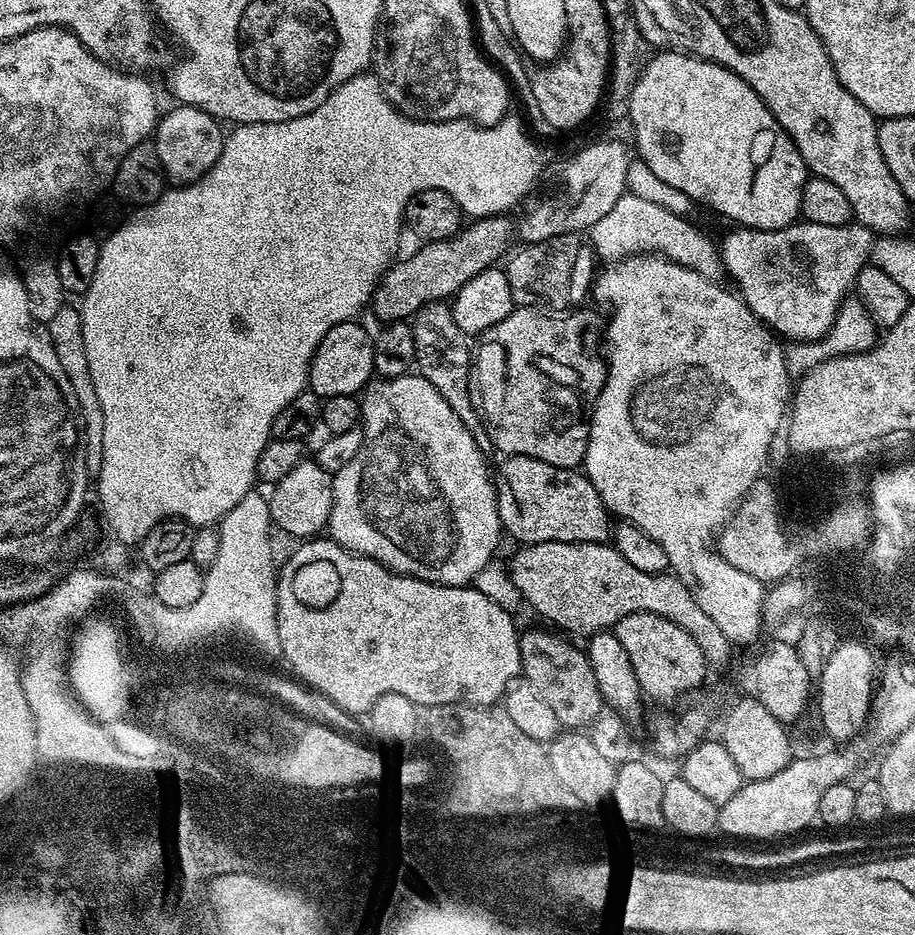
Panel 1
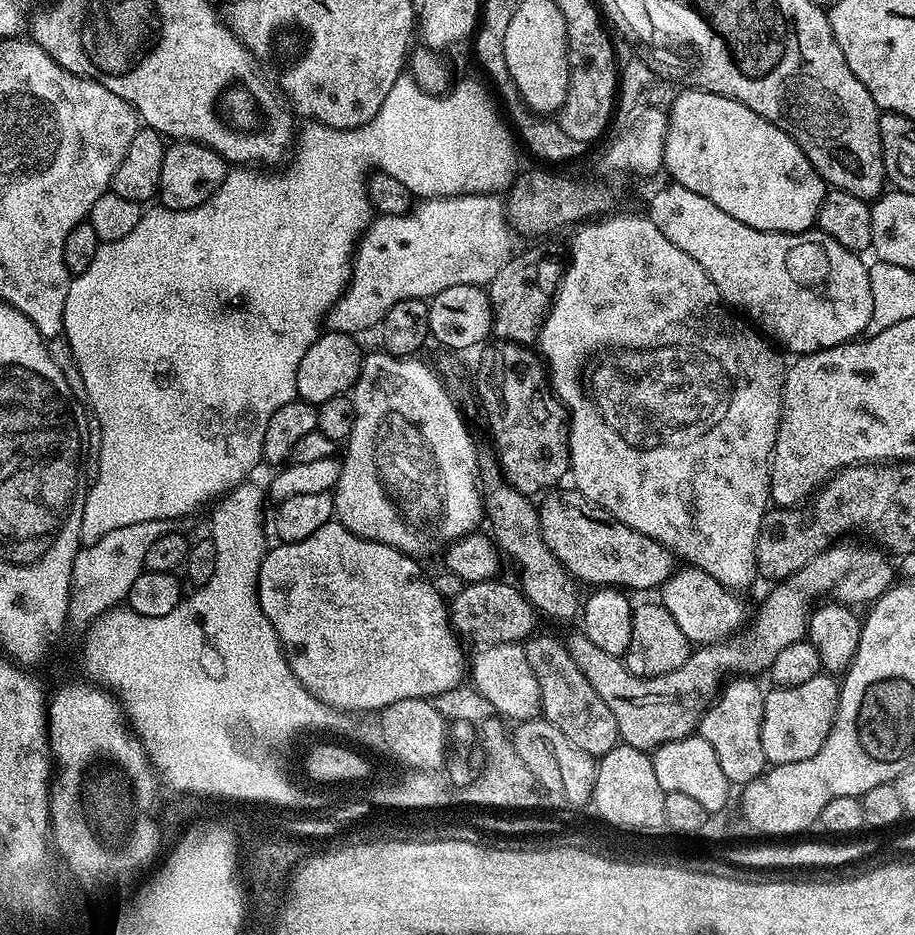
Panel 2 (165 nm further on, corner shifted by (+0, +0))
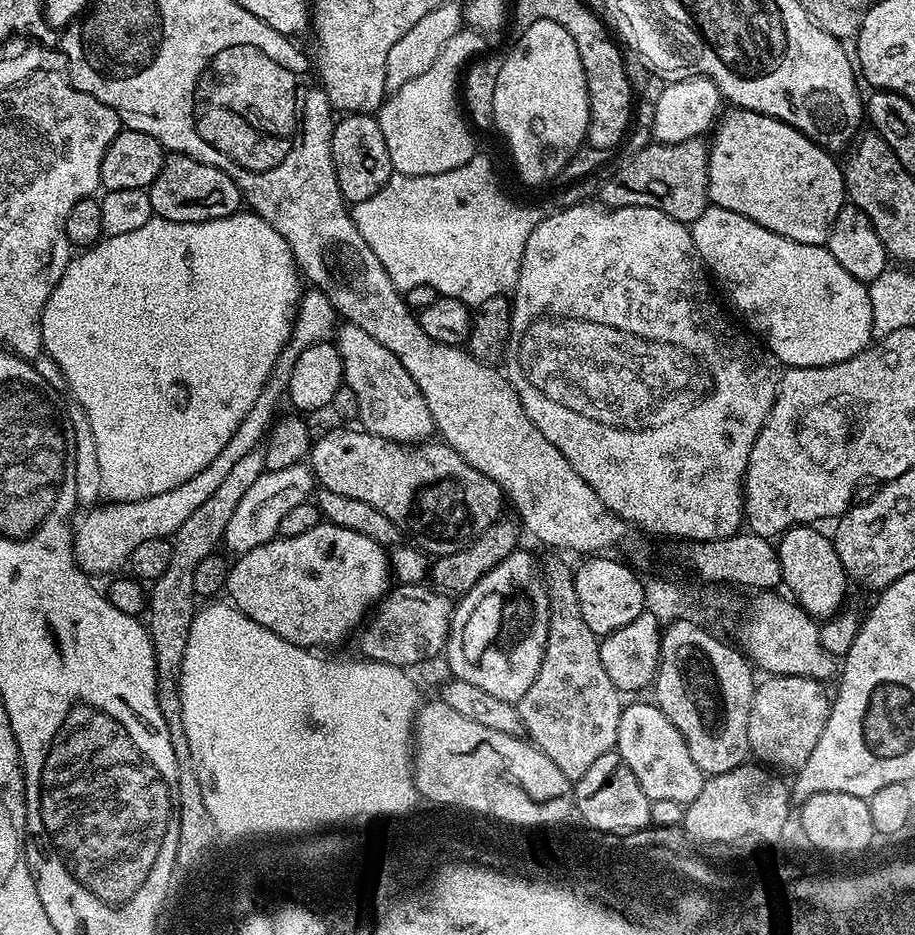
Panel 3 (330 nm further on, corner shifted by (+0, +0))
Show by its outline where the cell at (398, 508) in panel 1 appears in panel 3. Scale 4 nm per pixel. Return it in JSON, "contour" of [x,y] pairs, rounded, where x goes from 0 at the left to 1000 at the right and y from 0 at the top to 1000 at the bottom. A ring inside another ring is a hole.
{"contour":[[[379,344],[368,350],[365,367],[374,383],[376,411],[391,425],[391,449],[397,461],[430,471],[433,475],[457,475],[467,472],[471,467],[468,465],[473,465],[470,434],[466,434],[461,417],[452,413],[452,404],[444,400],[444,391],[439,391],[422,370],[413,370],[400,353],[391,353],[391,349]]]}

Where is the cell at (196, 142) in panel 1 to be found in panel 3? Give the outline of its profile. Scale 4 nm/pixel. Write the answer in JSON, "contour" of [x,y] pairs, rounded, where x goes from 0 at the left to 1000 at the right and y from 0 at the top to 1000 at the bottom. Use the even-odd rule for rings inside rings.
{"contour":[[[196,165],[180,166],[173,190],[168,190],[161,203],[167,228],[186,237],[230,237],[254,231],[264,222],[260,199],[246,184],[220,171]]]}

